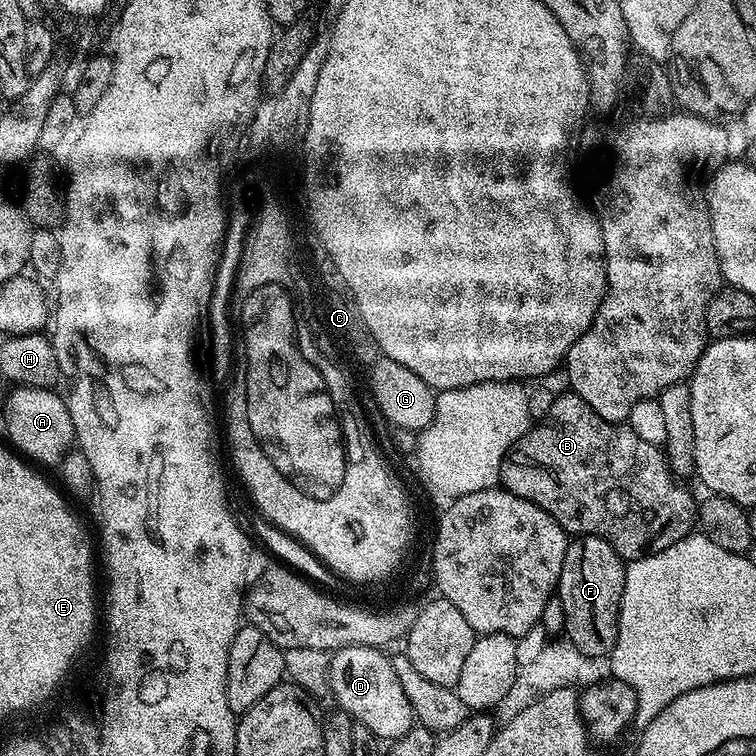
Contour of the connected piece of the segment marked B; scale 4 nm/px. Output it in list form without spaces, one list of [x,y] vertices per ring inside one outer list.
[[[567,395],[558,397],[549,406],[544,421],[537,428],[536,425],[529,427],[526,435],[517,444],[512,445],[512,449],[504,455],[504,461],[500,467],[500,484],[502,487],[507,492],[514,493],[518,498],[526,498],[526,502],[534,502],[534,506],[546,510],[546,514],[550,514],[550,518],[554,518],[554,522],[558,522],[558,526],[562,526],[565,532],[576,536],[597,536],[606,542],[610,542],[610,546],[614,546],[614,550],[620,555],[620,559],[625,562],[649,556],[658,550],[666,550],[666,546],[674,546],[674,542],[678,542],[682,537],[689,535],[698,520],[698,500],[697,497],[692,497],[691,490],[673,472],[665,453],[657,445],[638,438],[630,427],[612,424],[609,420],[603,420],[601,416],[594,414],[594,410],[590,410],[590,406],[586,406],[586,402],[582,402],[580,396]]]

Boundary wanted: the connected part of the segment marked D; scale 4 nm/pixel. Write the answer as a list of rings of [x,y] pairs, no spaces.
[[[346,646],[335,649],[331,653],[328,665],[328,687],[331,695],[336,695],[336,700],[340,703],[337,705],[353,720],[368,726],[381,741],[395,742],[414,727],[417,718],[401,683],[398,682],[398,675],[394,674],[391,659],[384,655],[381,649],[370,646]]]

